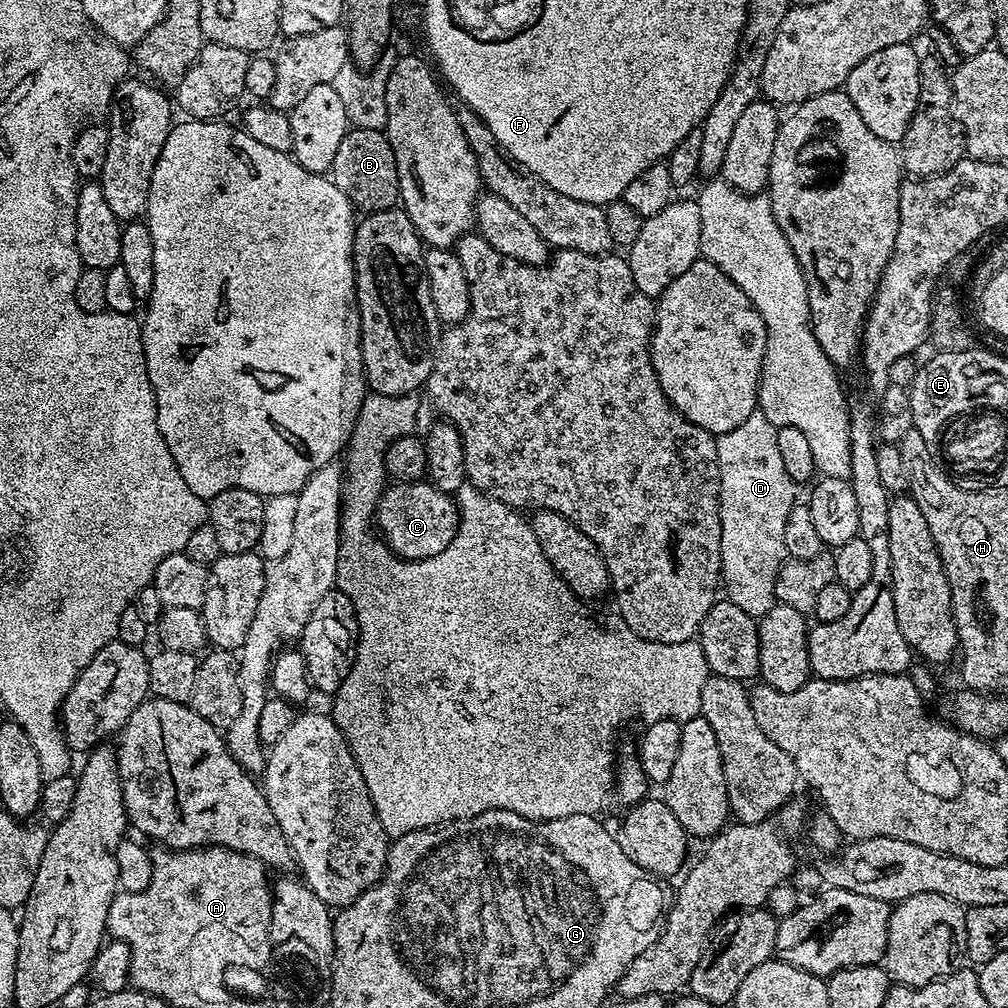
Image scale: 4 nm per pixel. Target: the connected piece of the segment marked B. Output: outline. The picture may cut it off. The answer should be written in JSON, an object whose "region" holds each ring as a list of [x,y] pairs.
{"region":[[[349,127],[348,133],[344,135],[338,151],[334,154],[330,178],[338,186],[338,190],[346,194],[353,209],[360,211],[361,208],[361,213],[364,214],[397,207],[400,199],[398,166],[394,162],[394,150],[387,135],[380,130]]]}

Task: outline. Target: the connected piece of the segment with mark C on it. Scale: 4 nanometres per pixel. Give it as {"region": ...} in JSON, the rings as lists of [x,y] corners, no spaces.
{"region":[[[392,482],[385,487],[380,501],[376,504],[374,524],[384,543],[403,560],[425,560],[434,554],[442,554],[442,550],[446,550],[446,546],[454,542],[454,534],[458,534],[460,525],[460,505],[449,493],[438,490],[430,482]]]}

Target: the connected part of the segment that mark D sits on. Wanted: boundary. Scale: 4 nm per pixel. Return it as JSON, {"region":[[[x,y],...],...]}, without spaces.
{"region":[[[754,411],[750,414],[750,418],[746,418],[746,422],[742,422],[742,426],[734,426],[734,430],[729,432],[721,432],[716,436],[716,445],[718,446],[718,462],[720,463],[720,521],[722,522],[722,580],[726,585],[726,596],[734,602],[734,606],[742,606],[742,610],[746,610],[746,614],[754,617],[761,617],[767,614],[771,608],[778,602],[774,594],[774,582],[778,578],[778,570],[780,565],[786,559],[784,550],[784,535],[786,534],[786,518],[790,514],[792,505],[797,503],[798,492],[797,485],[792,483],[790,474],[786,474],[786,466],[782,466],[782,454],[778,450],[778,434],[776,433],[776,425],[770,422],[770,418],[766,418],[766,414],[760,411]]]}

